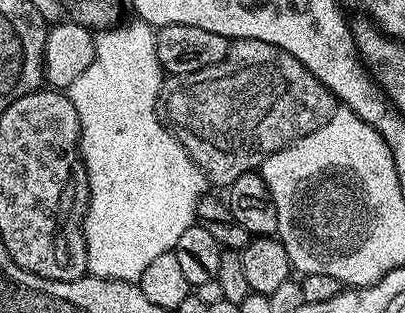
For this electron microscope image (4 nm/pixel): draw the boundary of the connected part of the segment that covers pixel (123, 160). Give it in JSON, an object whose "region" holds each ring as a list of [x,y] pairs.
{"region":[[[142,21],[134,22],[127,24],[124,22],[122,25],[100,30],[93,39],[91,62],[87,64],[87,67],[79,75],[70,80],[70,83],[72,82],[71,88],[66,88],[65,91],[65,94],[73,101],[73,105],[79,114],[79,153],[83,160],[83,167],[87,171],[86,189],[88,196],[85,204],[87,216],[82,216],[81,219],[83,236],[87,242],[87,269],[96,279],[120,279],[126,283],[135,283],[141,277],[141,273],[145,273],[148,266],[147,255],[161,257],[161,253],[174,251],[177,241],[181,241],[181,233],[185,233],[185,229],[196,226],[199,202],[205,195],[205,192],[199,187],[206,188],[208,186],[207,179],[201,173],[201,169],[191,160],[186,149],[171,136],[167,126],[159,120],[157,110],[159,106],[159,90],[164,81],[165,72],[157,57],[155,31]]]}

